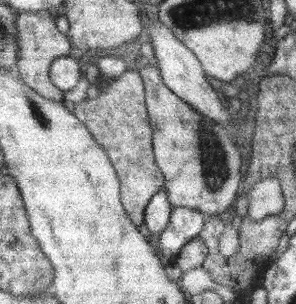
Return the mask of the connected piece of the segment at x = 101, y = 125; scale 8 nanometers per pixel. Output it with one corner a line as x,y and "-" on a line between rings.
127,70
119,79
99,74
101,93
95,99
75,104
75,115
107,151
120,177
122,201
137,227
145,223
145,210
157,192
165,189
166,177
157,165
152,121
146,101
146,87
140,70

